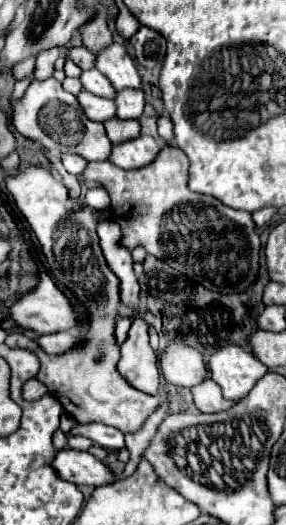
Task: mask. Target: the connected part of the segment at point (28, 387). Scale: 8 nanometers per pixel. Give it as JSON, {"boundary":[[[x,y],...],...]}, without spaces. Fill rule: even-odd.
{"boundary":[[[29,379],[29,381],[23,385],[23,389],[21,389],[23,399],[29,399],[29,401],[35,401],[37,397],[41,397],[41,395],[45,395],[45,393],[47,393],[47,389],[45,389],[37,379]]]}

